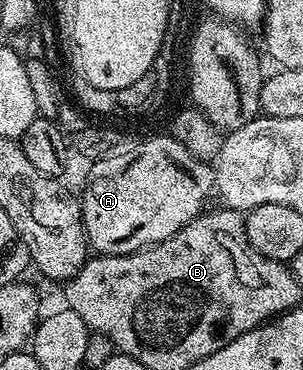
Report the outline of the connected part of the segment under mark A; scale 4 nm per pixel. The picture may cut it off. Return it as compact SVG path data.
M165 133L144 139L138 147L95 159L84 198L82 194L79 199L89 247L97 255L133 254L174 236L200 215L209 205L208 197L213 197L216 176L206 162Z

